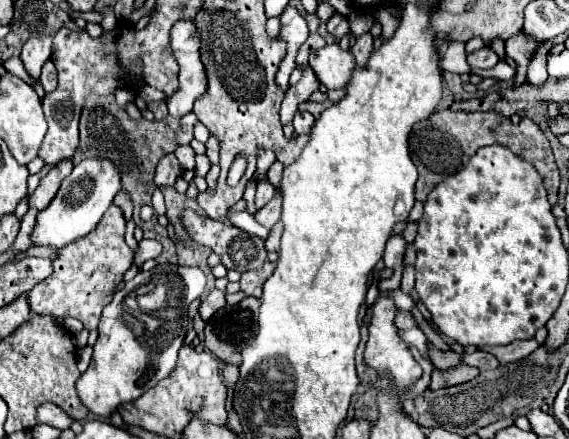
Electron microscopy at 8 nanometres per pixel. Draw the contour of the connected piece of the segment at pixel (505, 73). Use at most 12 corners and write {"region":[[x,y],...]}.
{"region":[[500,60],[494,68],[471,67],[470,74],[508,81],[516,71]]}

